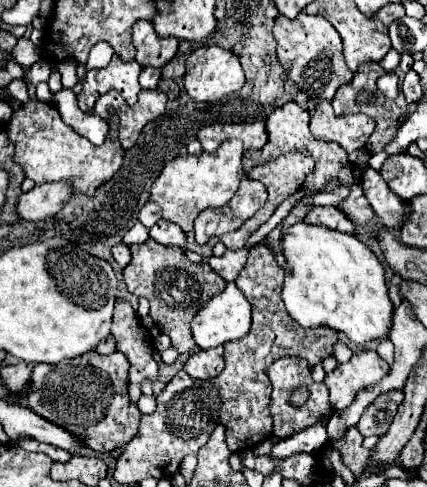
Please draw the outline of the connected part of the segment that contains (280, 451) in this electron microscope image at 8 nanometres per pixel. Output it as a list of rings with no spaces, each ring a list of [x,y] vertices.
[[[319,416],[319,420],[301,430],[299,434],[293,434],[289,436],[287,440],[279,440],[275,446],[273,446],[273,452],[271,456],[273,458],[285,458],[289,456],[289,452],[309,452],[309,454],[317,454],[317,448],[323,448],[323,444],[329,440],[327,438],[327,422],[329,422],[329,416]]]

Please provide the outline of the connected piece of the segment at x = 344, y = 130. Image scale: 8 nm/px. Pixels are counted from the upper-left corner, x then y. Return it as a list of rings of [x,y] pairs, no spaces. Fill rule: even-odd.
[[[319,102],[311,116],[311,134],[325,142],[337,142],[347,152],[365,146],[375,128],[375,120],[365,114],[335,116],[331,102]]]

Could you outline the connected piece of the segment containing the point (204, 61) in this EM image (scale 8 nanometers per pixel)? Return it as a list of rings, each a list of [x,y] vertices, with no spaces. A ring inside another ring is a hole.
[[[203,46],[197,48],[189,58],[187,58],[187,72],[185,72],[185,90],[187,94],[197,100],[197,102],[217,102],[227,94],[239,92],[241,86],[245,84],[245,72],[239,64],[239,58],[229,52],[223,50],[219,46]]]

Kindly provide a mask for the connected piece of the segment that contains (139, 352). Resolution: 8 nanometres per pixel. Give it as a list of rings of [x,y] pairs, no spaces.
[[[117,298],[117,308],[113,312],[111,334],[117,340],[117,350],[123,352],[129,362],[129,396],[137,404],[143,396],[141,384],[157,380],[157,362],[151,356],[151,346],[147,344],[147,330],[141,326],[129,302]]]

